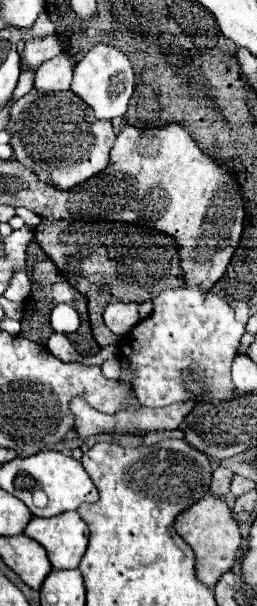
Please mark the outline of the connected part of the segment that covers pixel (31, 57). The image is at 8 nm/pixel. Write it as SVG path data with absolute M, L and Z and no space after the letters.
M54 35L26 41L24 53L22 53L22 59L20 59L20 69L36 71L44 61L56 57L60 51L62 51L60 41Z

